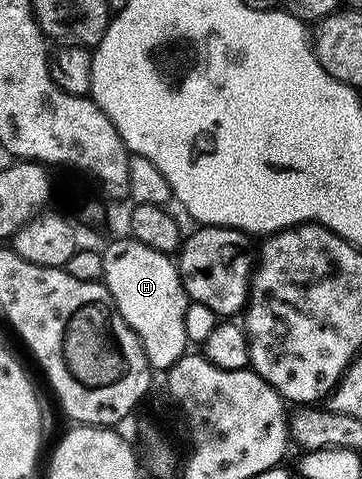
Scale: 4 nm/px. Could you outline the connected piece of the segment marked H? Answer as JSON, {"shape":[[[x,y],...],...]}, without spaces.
{"shape":[[[124,237],[115,239],[107,248],[102,248],[103,278],[107,291],[113,297],[115,307],[125,317],[127,324],[137,333],[141,345],[145,349],[145,357],[151,362],[156,372],[166,372],[167,368],[188,354],[189,344],[185,333],[185,309],[189,302],[185,289],[179,280],[179,269],[172,256],[161,253],[157,249],[149,249],[149,245],[141,245],[141,241]]]}

